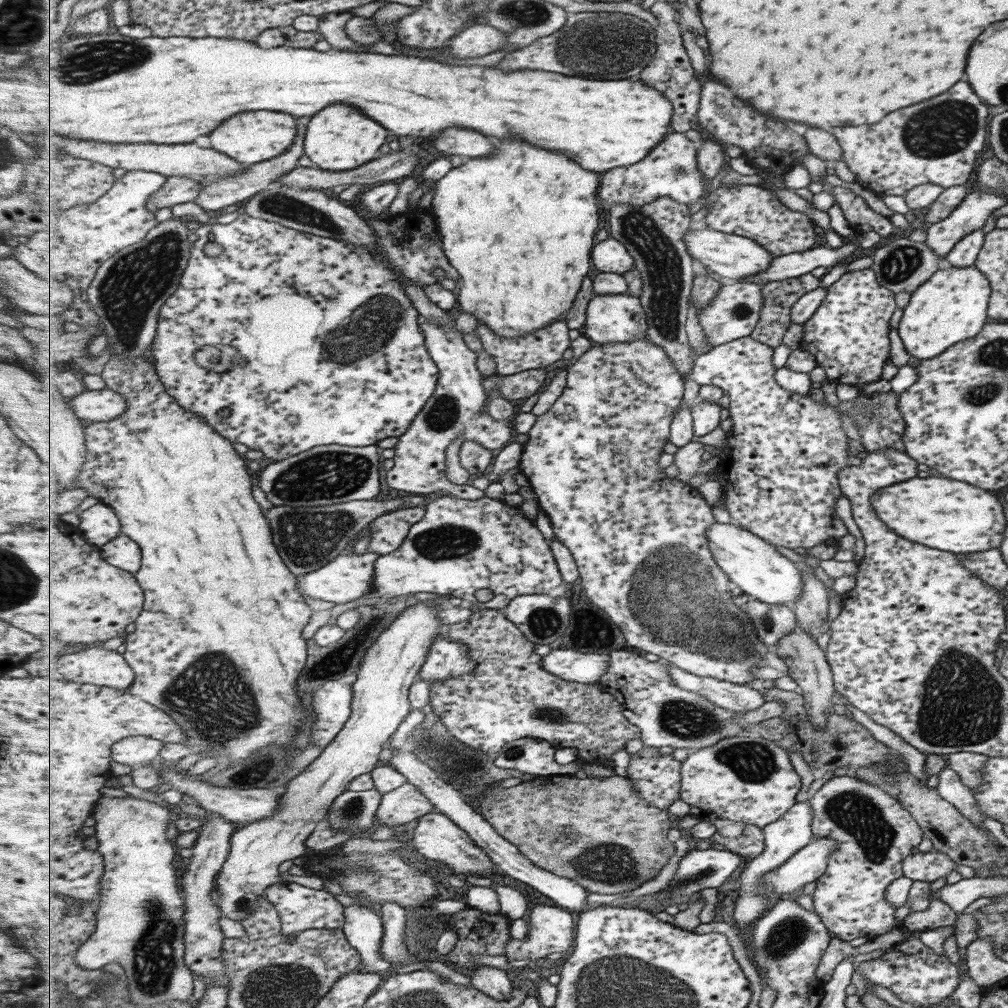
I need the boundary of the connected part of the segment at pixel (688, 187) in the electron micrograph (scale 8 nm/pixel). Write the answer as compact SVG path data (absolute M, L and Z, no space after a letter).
M669 132L653 151L647 153L645 159L604 173L599 197L611 206L644 206L665 196L677 200L680 204L695 204L705 196L710 186L709 182L705 182L705 174L699 170L698 150L699 144L689 140L685 133Z

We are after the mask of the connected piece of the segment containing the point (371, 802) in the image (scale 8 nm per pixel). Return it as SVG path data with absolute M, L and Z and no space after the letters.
M376 788L345 791L332 805L327 820L329 827L347 831L351 838L357 838L359 833L373 827L373 818L381 807L382 795Z

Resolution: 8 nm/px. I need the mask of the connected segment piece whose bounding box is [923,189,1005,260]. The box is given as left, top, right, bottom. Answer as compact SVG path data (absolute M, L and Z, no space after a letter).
M977 190L964 197L964 200L950 214L940 222L928 225L924 228L926 238L923 243L929 246L931 250L940 257L944 258L950 251L951 247L963 236L974 231L980 230L993 211L1004 206L1005 202L1001 195L996 192L986 190Z

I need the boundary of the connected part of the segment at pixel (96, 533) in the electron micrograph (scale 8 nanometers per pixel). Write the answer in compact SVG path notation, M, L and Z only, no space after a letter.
M98 501L89 502L79 511L79 515L81 524L77 528L83 531L87 542L98 547L105 546L123 533L121 519L110 505Z

